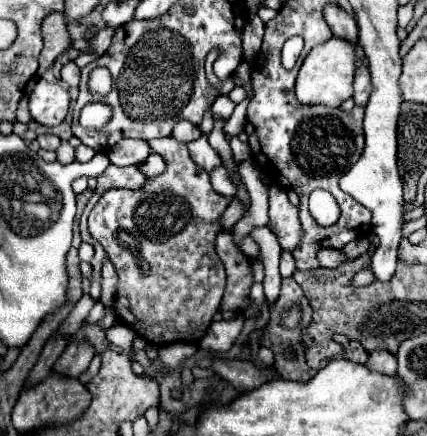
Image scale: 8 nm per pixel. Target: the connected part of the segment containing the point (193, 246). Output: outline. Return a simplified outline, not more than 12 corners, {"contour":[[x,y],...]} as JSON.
{"contour":[[174,137],[168,171],[106,191],[88,231],[118,319],[202,339],[226,285],[228,199]]}

